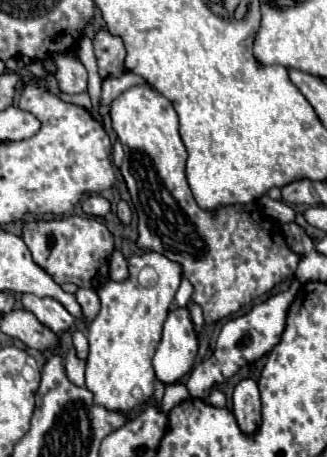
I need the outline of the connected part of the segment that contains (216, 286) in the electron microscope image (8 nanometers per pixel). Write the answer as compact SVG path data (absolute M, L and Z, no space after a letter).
M147 84L133 86L111 102L109 114L125 146L121 174L139 216L137 244L183 266L183 276L195 288L191 300L203 308L205 322L227 318L281 280L293 278L299 256L287 248L279 226L265 220L257 224L257 216L241 204L215 214L195 204L185 180L187 150L179 136L179 118L165 96Z

